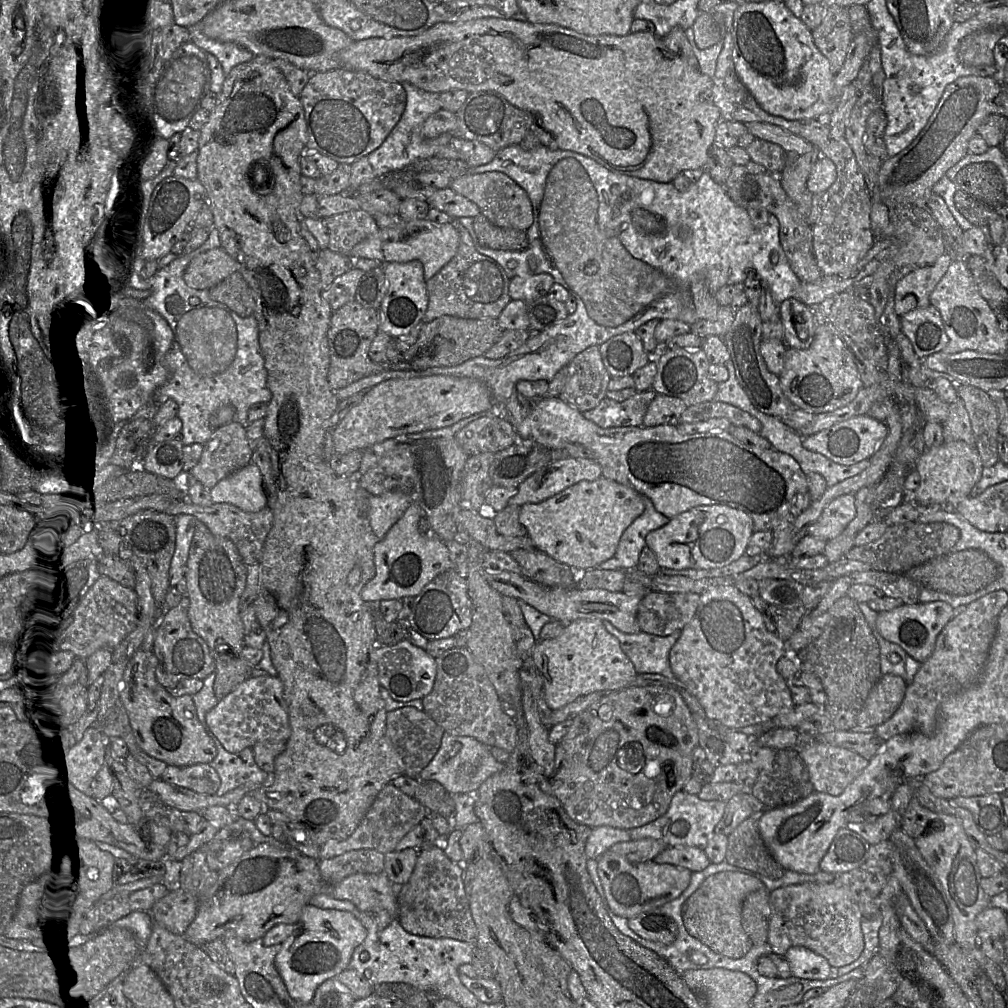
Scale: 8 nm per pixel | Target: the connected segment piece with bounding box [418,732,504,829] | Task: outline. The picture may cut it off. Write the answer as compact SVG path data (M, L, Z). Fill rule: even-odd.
M445 732L437 753L420 772L418 779L420 782L437 781L452 795L454 801L453 826L463 829L469 824L479 822L474 812L475 792L490 776L503 769L504 764L495 760L491 755L490 747L473 737L454 736ZM455 743L460 743L461 749L455 756L449 757L449 751Z

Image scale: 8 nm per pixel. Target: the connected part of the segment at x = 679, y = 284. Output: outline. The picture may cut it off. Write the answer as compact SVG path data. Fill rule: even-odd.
M512 145L497 151L489 163L469 168L469 174L484 172L502 172L525 190L532 204L534 221L526 230L528 247L523 251L508 251L482 246L473 228L473 217L456 219L470 234L475 248L482 255L496 261L509 279L546 273L551 275L557 284L566 288L576 300L574 313L541 332L529 330L530 338L507 356L500 359L479 356L456 367L442 370L445 374L462 375L483 382L494 399L495 410L516 390L518 381L550 381L586 348L600 346L615 335L634 332L649 320L671 319L683 321L690 326L694 324L698 319L692 304L690 283L696 273L704 275L709 292L715 295L723 286L743 283L747 273L755 271L770 289L778 306L784 300L796 297L801 287L801 281L792 270L781 246L777 217L771 214L765 226L756 228L747 209L737 205L728 195L727 189L716 183L706 171L697 182L691 183L686 191L680 192L672 182L657 182L614 173L593 159L574 151L551 150L545 146L524 150L519 145ZM637 208L645 209L665 220L666 232L639 232L632 222L632 211ZM510 260L516 260L515 268L508 267Z

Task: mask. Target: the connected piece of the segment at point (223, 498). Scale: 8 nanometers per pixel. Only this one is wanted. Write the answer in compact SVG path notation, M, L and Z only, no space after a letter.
M250 462L210 489L213 503L229 503L245 512L259 512L268 507L261 472Z

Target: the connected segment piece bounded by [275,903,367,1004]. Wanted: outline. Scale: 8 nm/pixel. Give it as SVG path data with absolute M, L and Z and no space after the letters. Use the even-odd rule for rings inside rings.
M309 903L303 908L300 919L295 925L295 930L282 943L280 951L275 957L275 966L290 996L303 1004L309 1004L320 984L330 978L336 977L340 972L347 969L354 949L365 940L367 930L350 912L321 909Z

